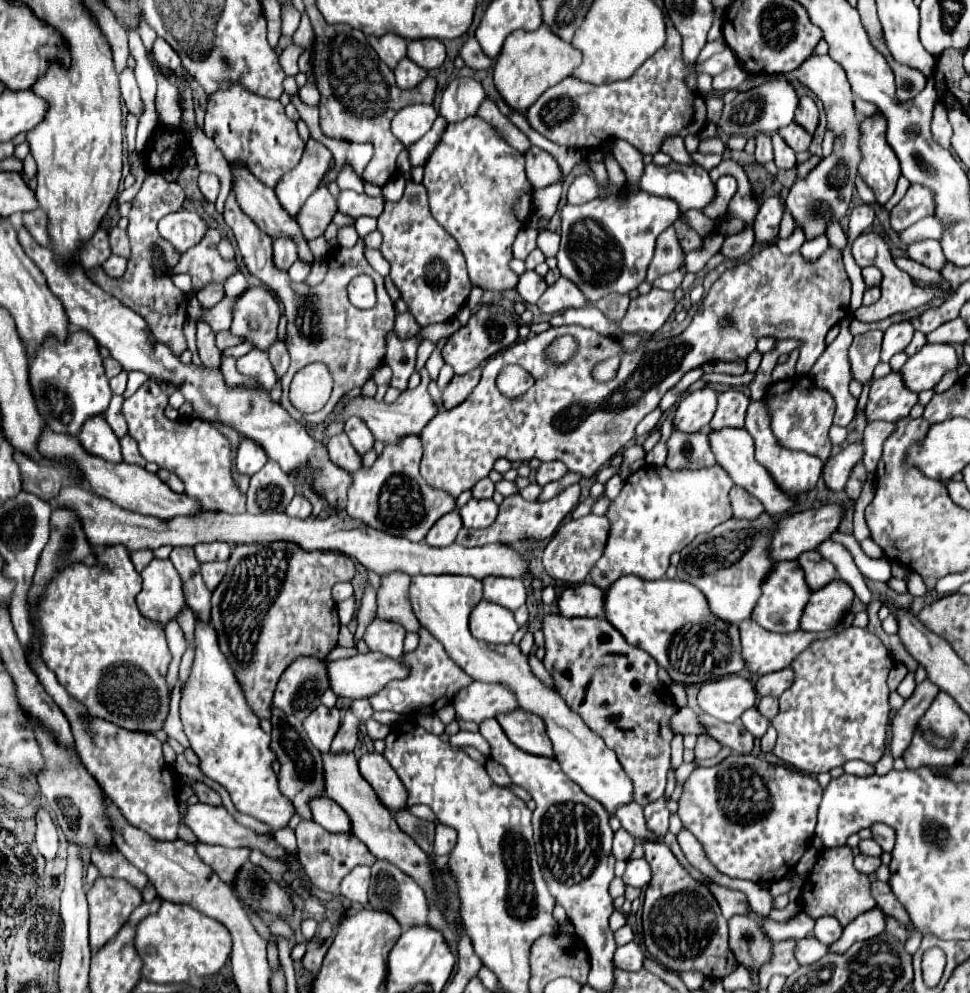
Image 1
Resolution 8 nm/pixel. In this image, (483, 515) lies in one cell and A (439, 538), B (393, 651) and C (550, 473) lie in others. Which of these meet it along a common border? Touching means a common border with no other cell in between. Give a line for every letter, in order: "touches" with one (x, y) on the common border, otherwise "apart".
A: touches (461, 518)
B: apart
C: apart

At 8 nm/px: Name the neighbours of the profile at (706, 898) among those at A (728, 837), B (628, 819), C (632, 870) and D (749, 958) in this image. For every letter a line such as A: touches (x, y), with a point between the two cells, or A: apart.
A: apart
B: touches (647, 838)
C: touches (650, 871)
D: touches (728, 944)

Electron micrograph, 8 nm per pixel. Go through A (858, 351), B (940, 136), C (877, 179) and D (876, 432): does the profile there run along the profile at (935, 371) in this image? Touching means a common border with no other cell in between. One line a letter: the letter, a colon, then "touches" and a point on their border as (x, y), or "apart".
A: apart
B: apart
C: apart
D: apart

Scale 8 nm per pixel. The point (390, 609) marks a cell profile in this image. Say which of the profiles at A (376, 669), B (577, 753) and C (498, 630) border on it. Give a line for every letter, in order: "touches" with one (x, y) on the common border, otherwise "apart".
A: apart
B: touches (410, 602)
C: apart

